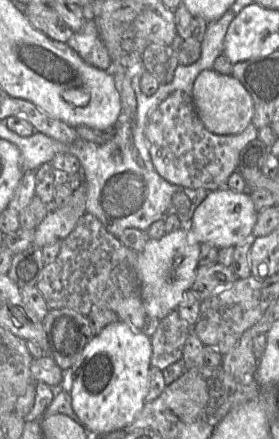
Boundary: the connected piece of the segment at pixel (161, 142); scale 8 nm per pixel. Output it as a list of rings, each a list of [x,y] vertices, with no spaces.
[[[177,90],[149,115],[145,137],[154,168],[162,178],[186,188],[214,191],[224,187],[229,176],[236,171],[241,151],[257,139],[258,129],[250,124],[234,135],[211,133],[200,120],[192,96]]]

